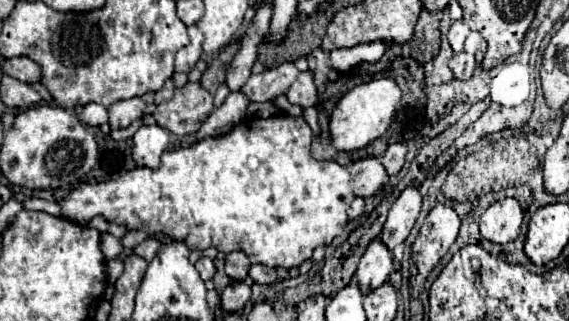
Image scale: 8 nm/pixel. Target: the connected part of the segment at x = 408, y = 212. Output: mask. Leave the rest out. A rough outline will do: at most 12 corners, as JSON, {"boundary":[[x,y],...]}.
{"boundary":[[412,181],[392,203],[380,237],[388,249],[404,243],[422,207]]}

